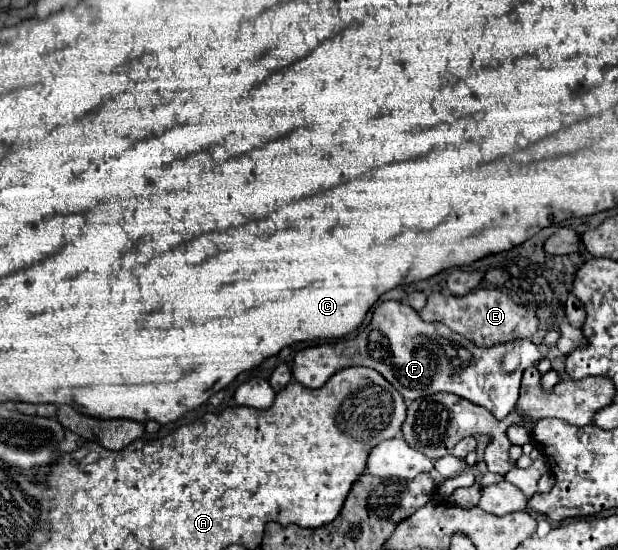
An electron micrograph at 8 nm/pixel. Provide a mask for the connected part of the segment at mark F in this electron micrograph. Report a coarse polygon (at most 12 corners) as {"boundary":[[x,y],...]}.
{"boundary":[[400,301],[356,337],[298,351],[318,389],[364,365],[404,399],[446,391],[494,417],[516,407],[530,339],[480,349]]}

